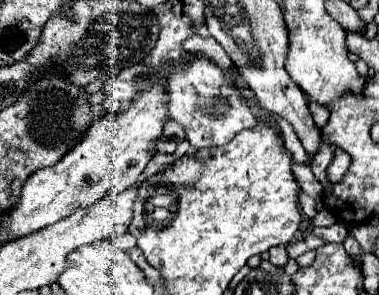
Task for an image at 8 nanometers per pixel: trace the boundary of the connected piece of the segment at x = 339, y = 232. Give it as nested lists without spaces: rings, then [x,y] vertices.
[[[336,223],[331,227],[315,227],[312,233],[328,243],[343,243],[349,231],[344,224]]]

